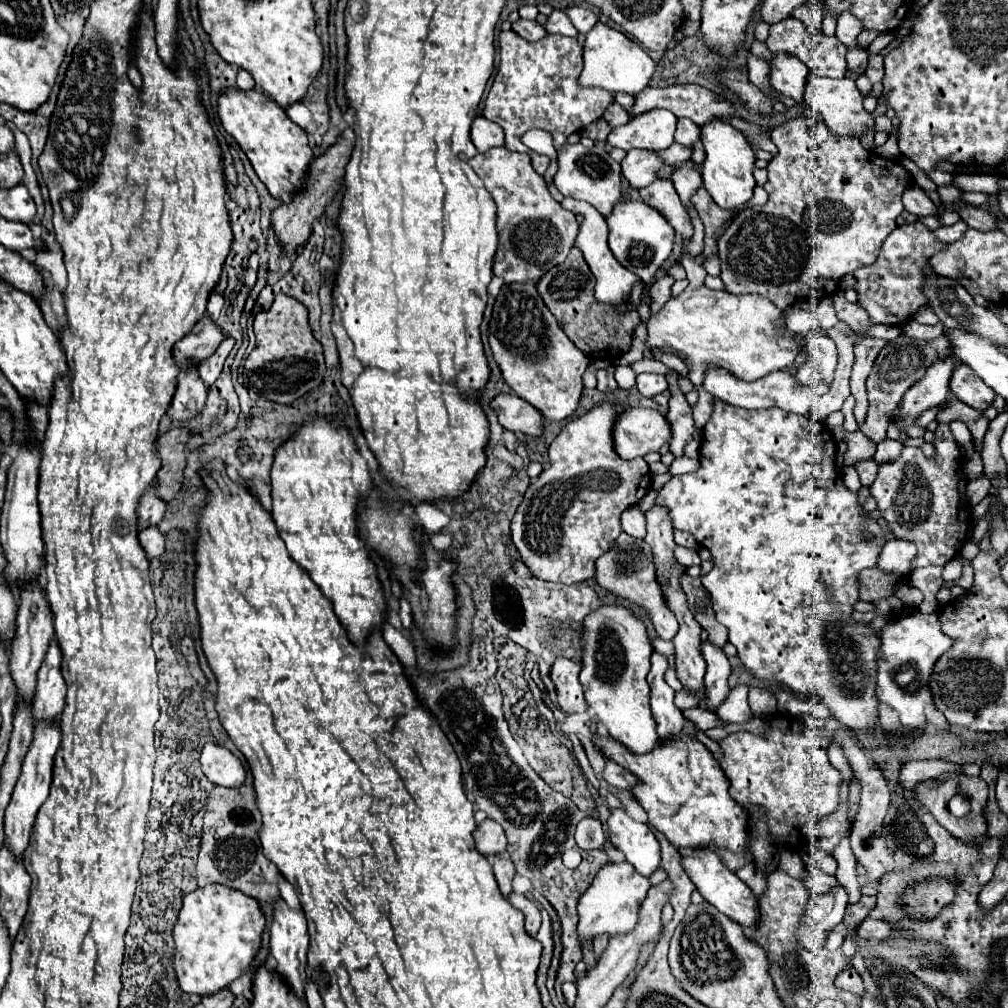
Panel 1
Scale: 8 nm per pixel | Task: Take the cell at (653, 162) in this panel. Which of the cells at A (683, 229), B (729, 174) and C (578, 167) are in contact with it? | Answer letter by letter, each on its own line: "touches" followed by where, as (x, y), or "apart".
A: touches (648, 184)
B: apart
C: touches (620, 169)

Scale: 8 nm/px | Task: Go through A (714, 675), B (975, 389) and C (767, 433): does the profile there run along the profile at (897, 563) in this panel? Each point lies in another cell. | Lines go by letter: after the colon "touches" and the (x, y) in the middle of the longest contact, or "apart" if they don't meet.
A: apart
B: apart
C: touches (879, 553)

